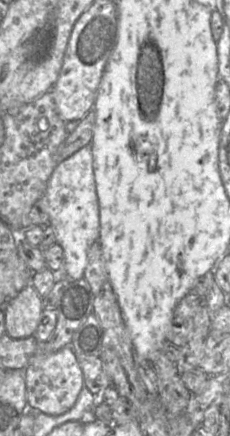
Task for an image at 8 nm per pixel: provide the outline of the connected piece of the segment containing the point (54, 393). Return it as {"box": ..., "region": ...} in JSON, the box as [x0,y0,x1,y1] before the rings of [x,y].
{"box":[23,346,85,416],"region":[[[70,346],[54,353],[38,350],[23,370],[26,383],[27,410],[58,416],[69,411],[85,386],[79,361]]]}

